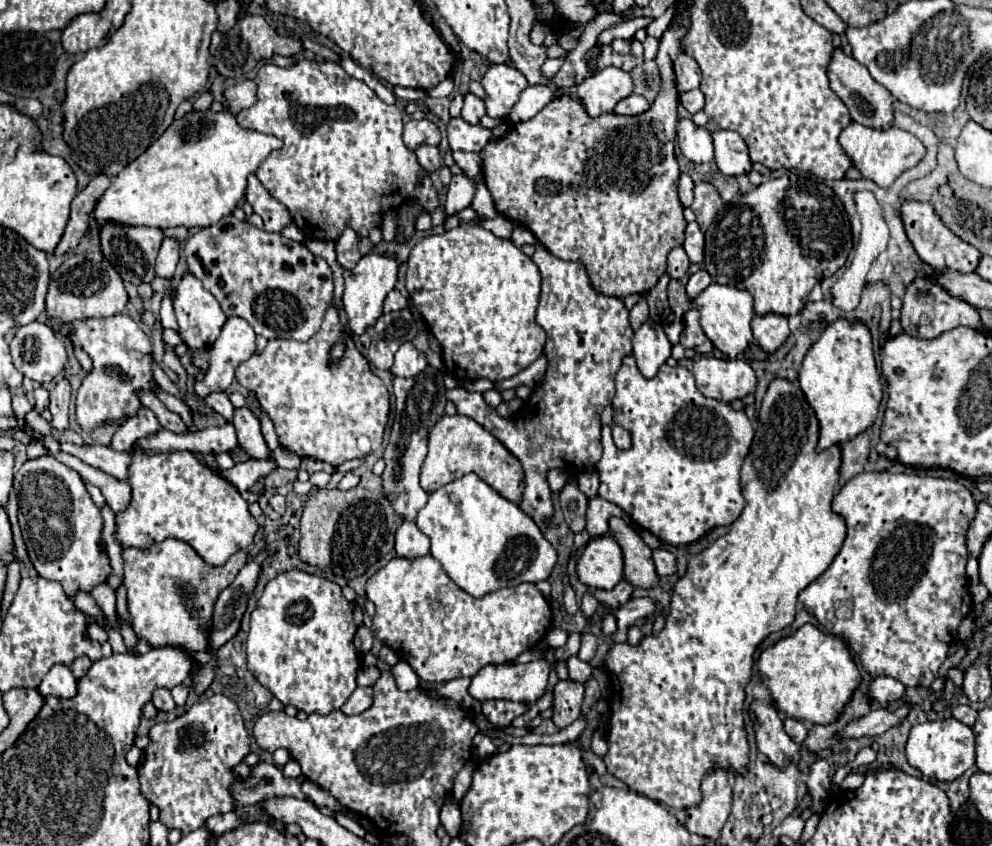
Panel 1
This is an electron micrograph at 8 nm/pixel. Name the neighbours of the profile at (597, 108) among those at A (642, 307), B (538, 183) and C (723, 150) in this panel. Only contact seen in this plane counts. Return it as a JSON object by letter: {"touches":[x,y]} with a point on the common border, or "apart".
{"A":"apart","B":{"touches":[583,105]},"C":"apart"}

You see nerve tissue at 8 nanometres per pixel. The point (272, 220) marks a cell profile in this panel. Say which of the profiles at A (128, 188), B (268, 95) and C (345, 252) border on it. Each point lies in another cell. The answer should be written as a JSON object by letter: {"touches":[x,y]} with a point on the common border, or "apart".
{"A":{"touches":[247,183]},"B":{"touches":[275,196]},"C":"apart"}

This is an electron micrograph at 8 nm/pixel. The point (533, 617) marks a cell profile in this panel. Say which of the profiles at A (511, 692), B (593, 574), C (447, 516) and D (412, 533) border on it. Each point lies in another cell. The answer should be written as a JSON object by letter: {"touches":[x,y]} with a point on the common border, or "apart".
{"A":{"touches":[492,662]},"B":"apart","C":{"touches":[465,590]},"D":{"touches":[413,557]}}

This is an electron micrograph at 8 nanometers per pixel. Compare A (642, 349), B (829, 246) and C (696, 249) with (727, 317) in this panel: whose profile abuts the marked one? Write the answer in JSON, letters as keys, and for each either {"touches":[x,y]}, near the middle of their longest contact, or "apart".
{"A":"apart","B":{"touches":[740,289]},"C":"apart"}

